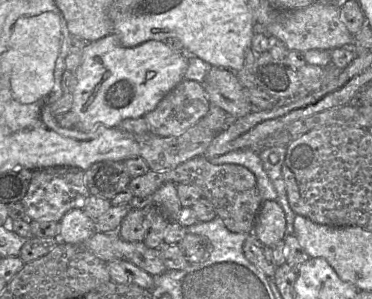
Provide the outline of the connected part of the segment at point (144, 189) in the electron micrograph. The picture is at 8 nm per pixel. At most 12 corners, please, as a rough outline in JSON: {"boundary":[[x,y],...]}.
{"boundary":[[199,156],[132,178],[134,197],[164,183],[199,187],[233,233],[253,233],[262,198],[254,174]]}

